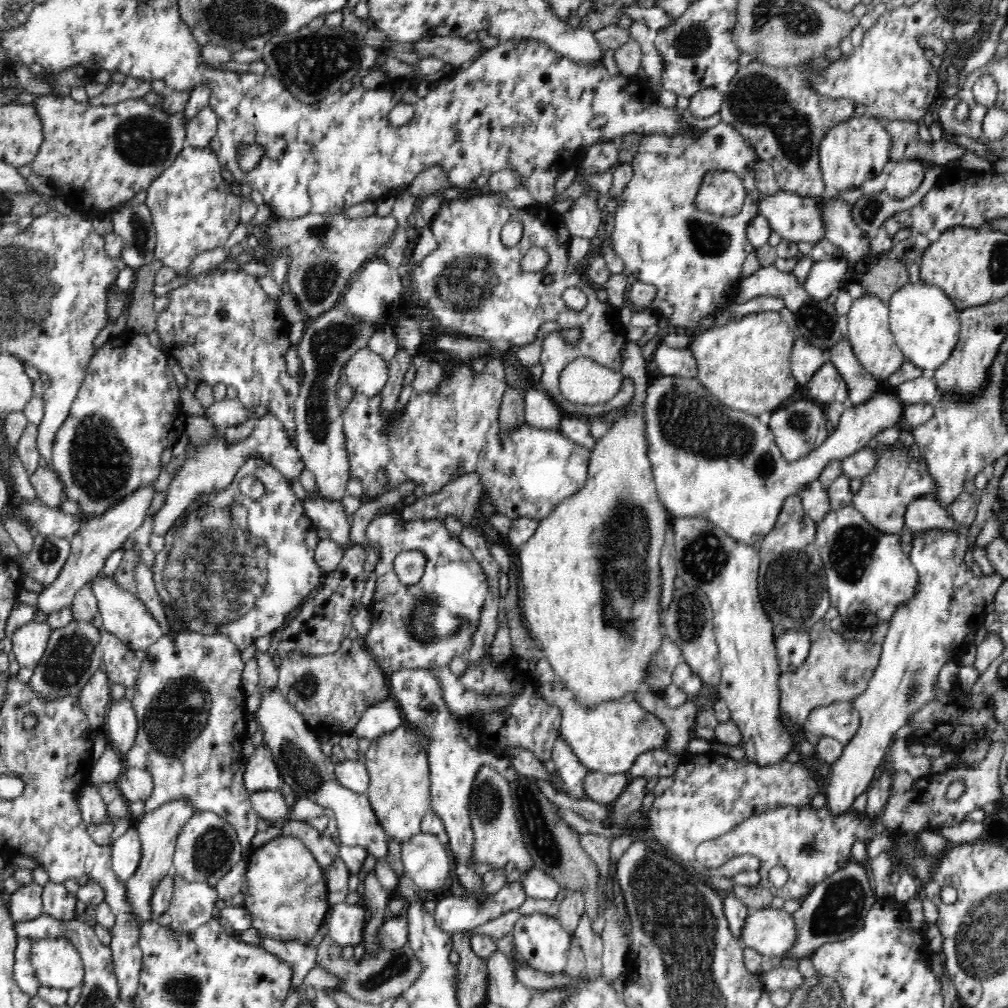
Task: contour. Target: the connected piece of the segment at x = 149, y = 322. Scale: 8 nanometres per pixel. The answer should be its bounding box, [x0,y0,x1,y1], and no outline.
[126,260,164,335]

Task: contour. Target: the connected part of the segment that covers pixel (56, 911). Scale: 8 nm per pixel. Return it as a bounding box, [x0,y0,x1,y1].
[42,883,77,921]

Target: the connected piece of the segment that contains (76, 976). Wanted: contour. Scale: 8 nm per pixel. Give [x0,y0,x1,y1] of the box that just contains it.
[30,937,83,991]

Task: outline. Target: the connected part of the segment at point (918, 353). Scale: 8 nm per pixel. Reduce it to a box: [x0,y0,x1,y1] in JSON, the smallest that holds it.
[888,280,961,375]

